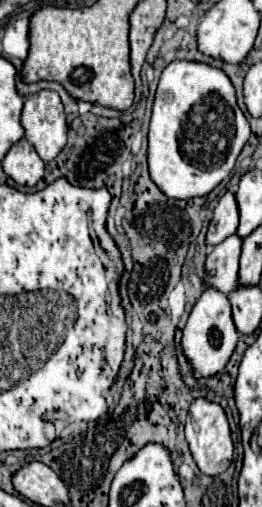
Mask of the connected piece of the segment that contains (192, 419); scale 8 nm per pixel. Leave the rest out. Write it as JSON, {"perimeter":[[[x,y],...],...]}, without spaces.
{"perimeter":[[[206,397],[194,399],[186,419],[186,441],[190,445],[190,451],[194,455],[198,469],[204,475],[220,475],[230,467],[232,455],[234,455],[234,443],[230,437],[230,425],[228,425],[226,413],[220,403],[210,401]]]}

